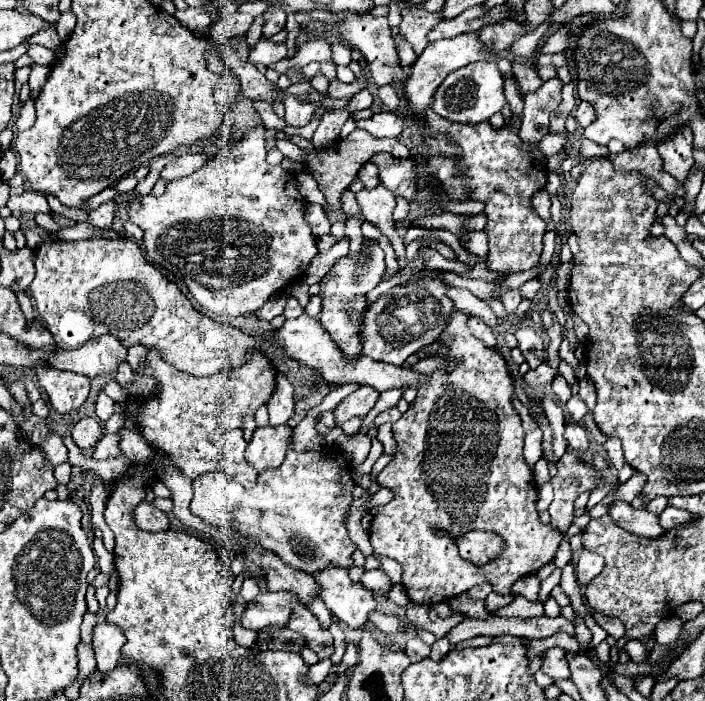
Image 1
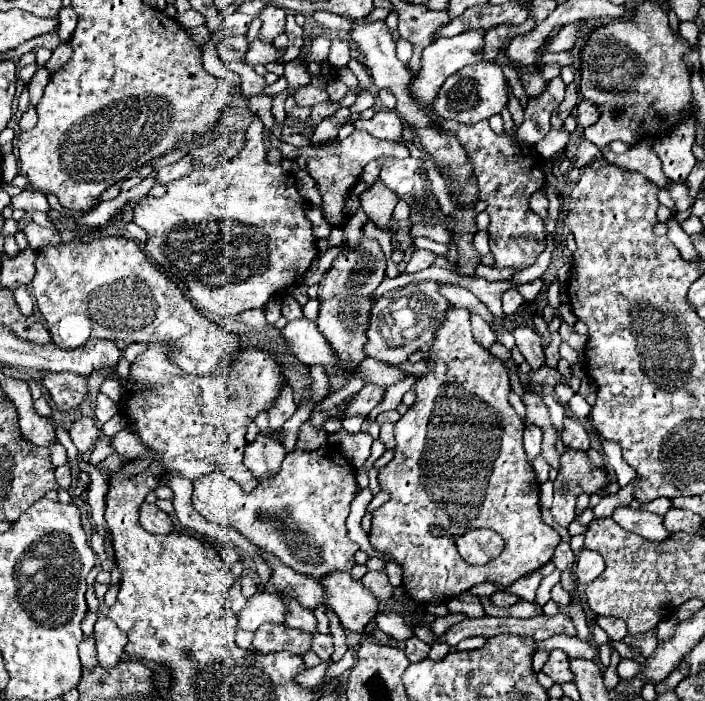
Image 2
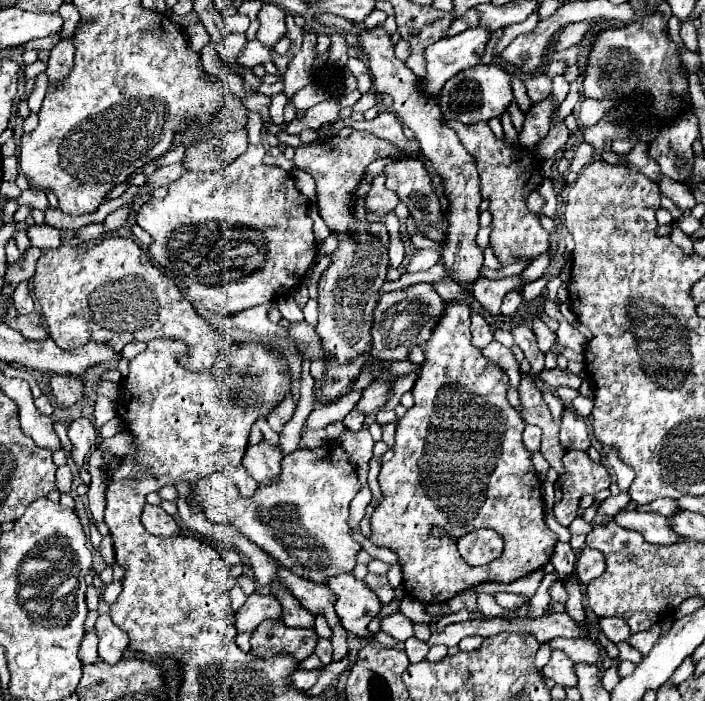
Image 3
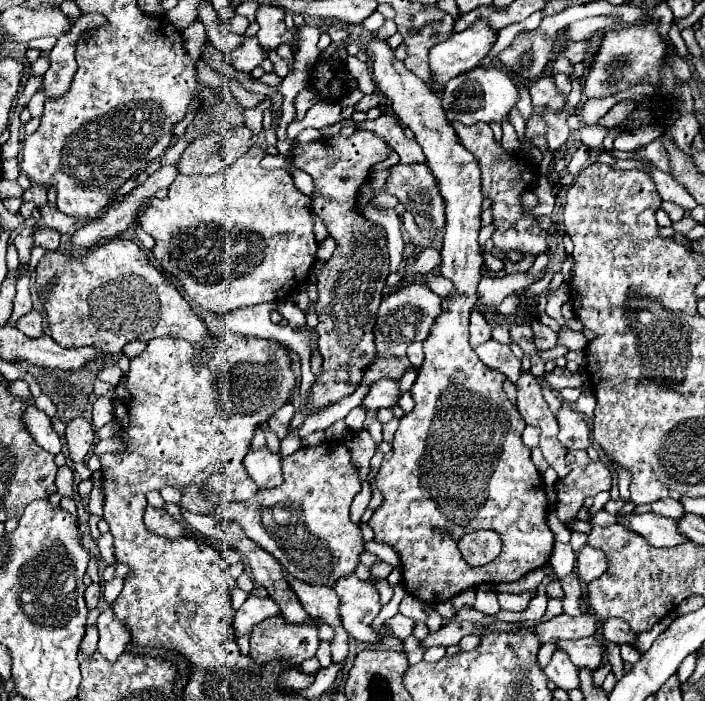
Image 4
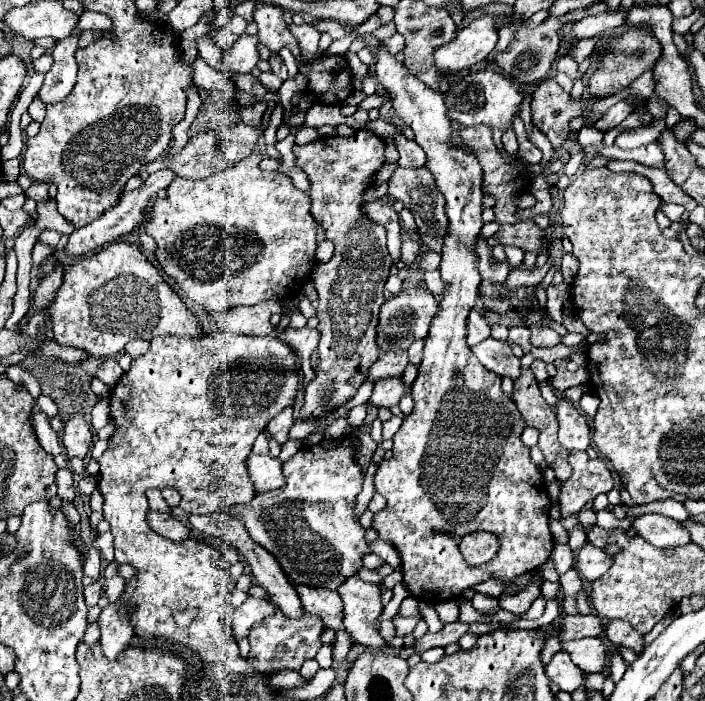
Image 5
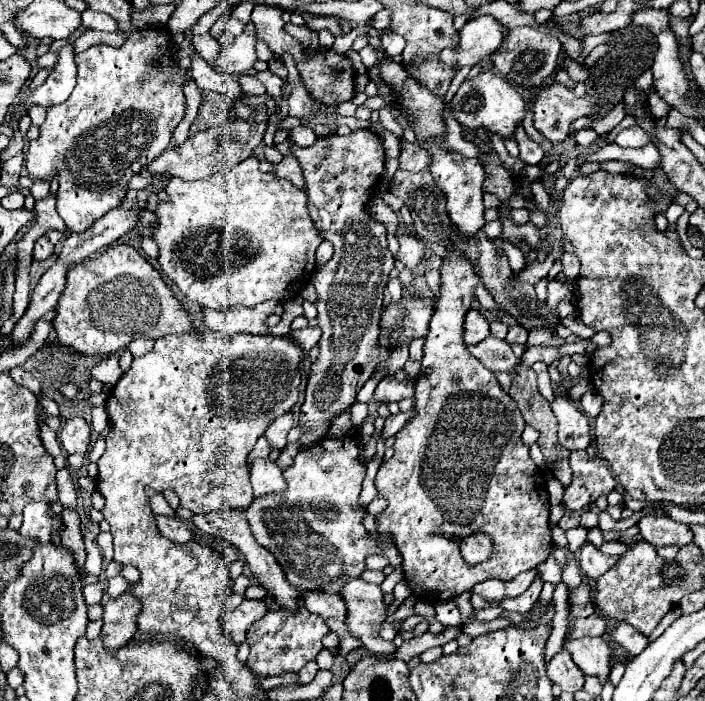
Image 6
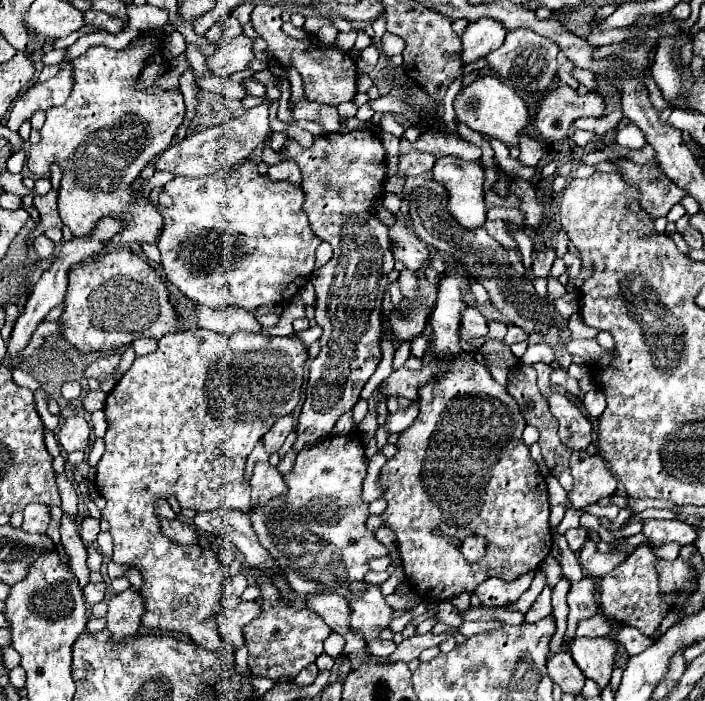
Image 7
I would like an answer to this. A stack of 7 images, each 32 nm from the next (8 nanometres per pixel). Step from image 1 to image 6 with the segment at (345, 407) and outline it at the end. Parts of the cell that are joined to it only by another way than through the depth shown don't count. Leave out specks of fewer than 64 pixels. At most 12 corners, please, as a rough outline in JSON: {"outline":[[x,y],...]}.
{"outline":[[405,370],[382,378],[374,390],[380,404],[412,398]]}

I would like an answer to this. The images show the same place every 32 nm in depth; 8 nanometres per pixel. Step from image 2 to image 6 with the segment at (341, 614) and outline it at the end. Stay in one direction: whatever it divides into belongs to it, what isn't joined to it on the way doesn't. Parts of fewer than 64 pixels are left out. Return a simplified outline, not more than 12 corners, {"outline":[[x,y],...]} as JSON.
{"outline":[[360,578],[340,592],[346,624],[364,648],[378,654],[396,650],[374,640],[386,618],[382,590]]}

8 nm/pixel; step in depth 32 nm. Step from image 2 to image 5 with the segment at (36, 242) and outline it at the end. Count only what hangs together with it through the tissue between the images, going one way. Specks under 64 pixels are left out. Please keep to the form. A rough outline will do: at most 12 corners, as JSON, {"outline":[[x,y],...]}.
{"outline":[[56,230],[38,234],[38,242],[56,250],[62,234]]}

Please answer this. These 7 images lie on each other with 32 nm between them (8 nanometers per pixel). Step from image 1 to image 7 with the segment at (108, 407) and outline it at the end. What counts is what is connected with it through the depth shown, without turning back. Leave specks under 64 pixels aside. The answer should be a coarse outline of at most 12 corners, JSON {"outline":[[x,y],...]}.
{"outline":[[104,408],[92,412],[92,430],[102,438],[108,422]]}

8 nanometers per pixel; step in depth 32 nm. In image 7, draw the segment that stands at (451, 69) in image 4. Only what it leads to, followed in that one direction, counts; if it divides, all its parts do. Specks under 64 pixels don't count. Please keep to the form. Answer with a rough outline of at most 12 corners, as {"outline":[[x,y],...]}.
{"outline":[[492,18],[470,22],[462,34],[462,64],[472,64],[506,38]]}

